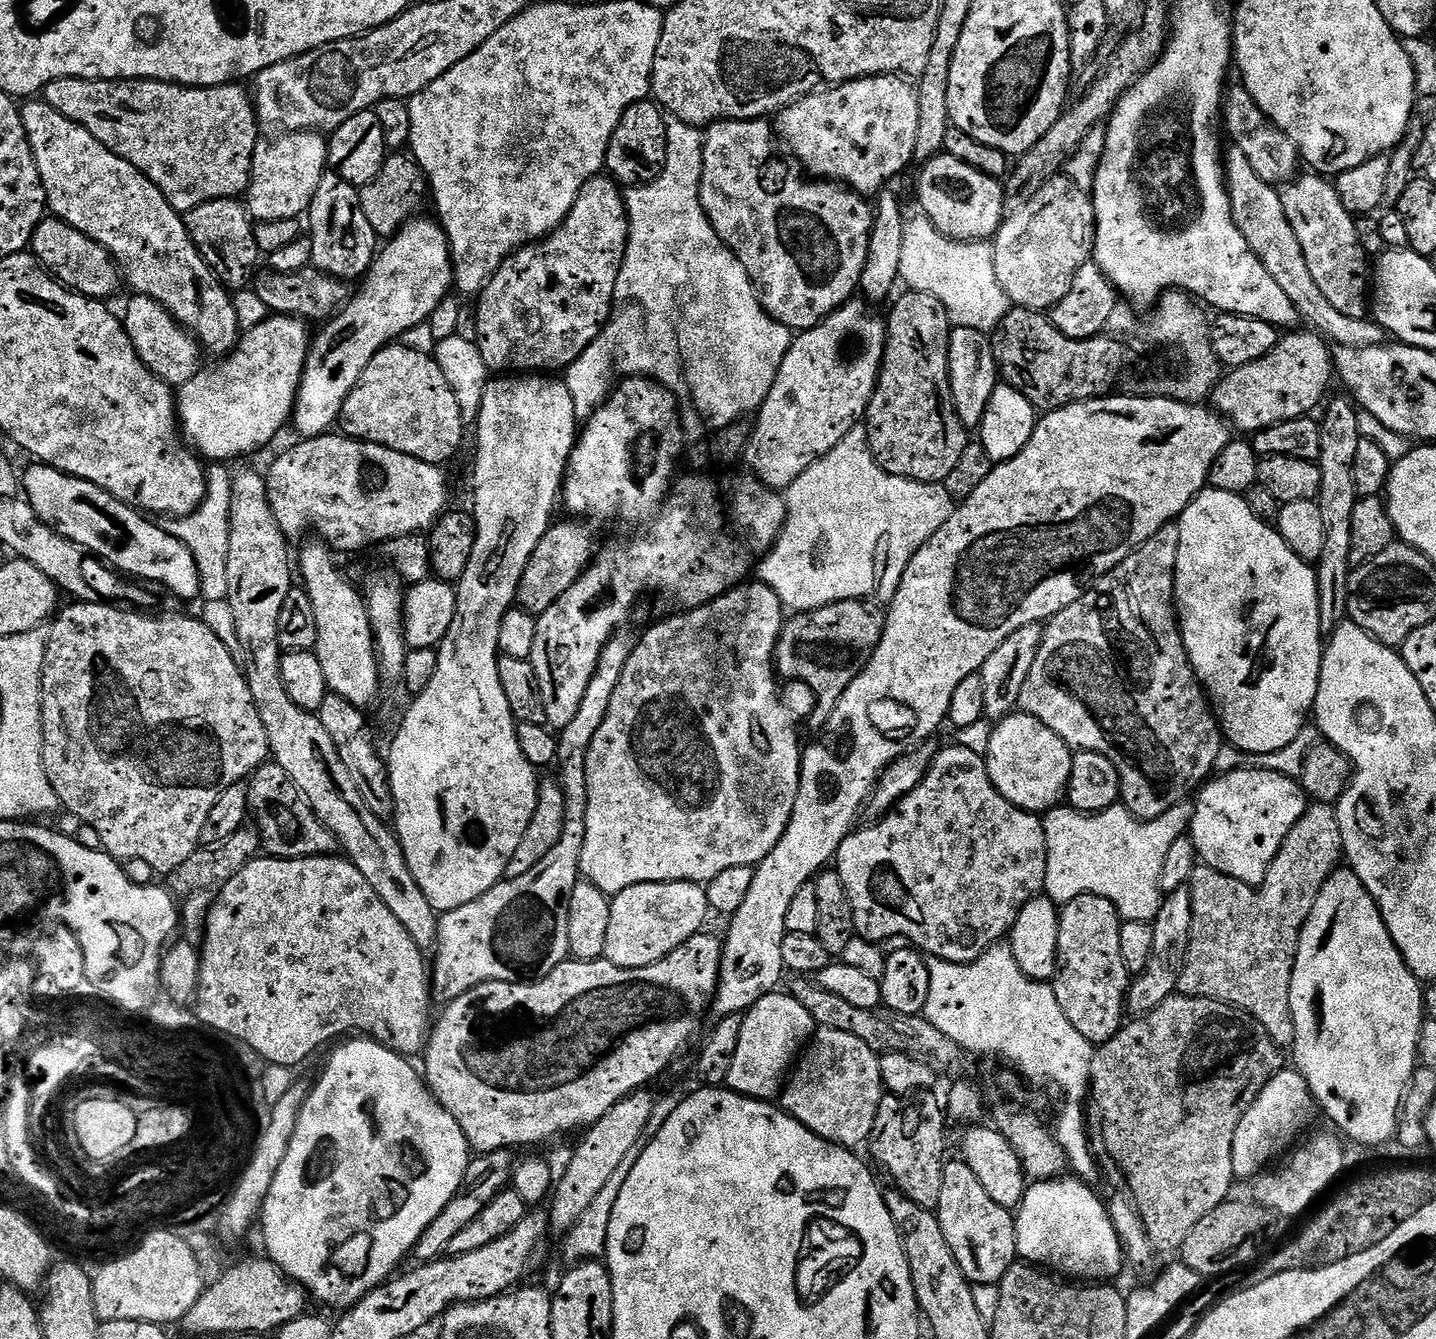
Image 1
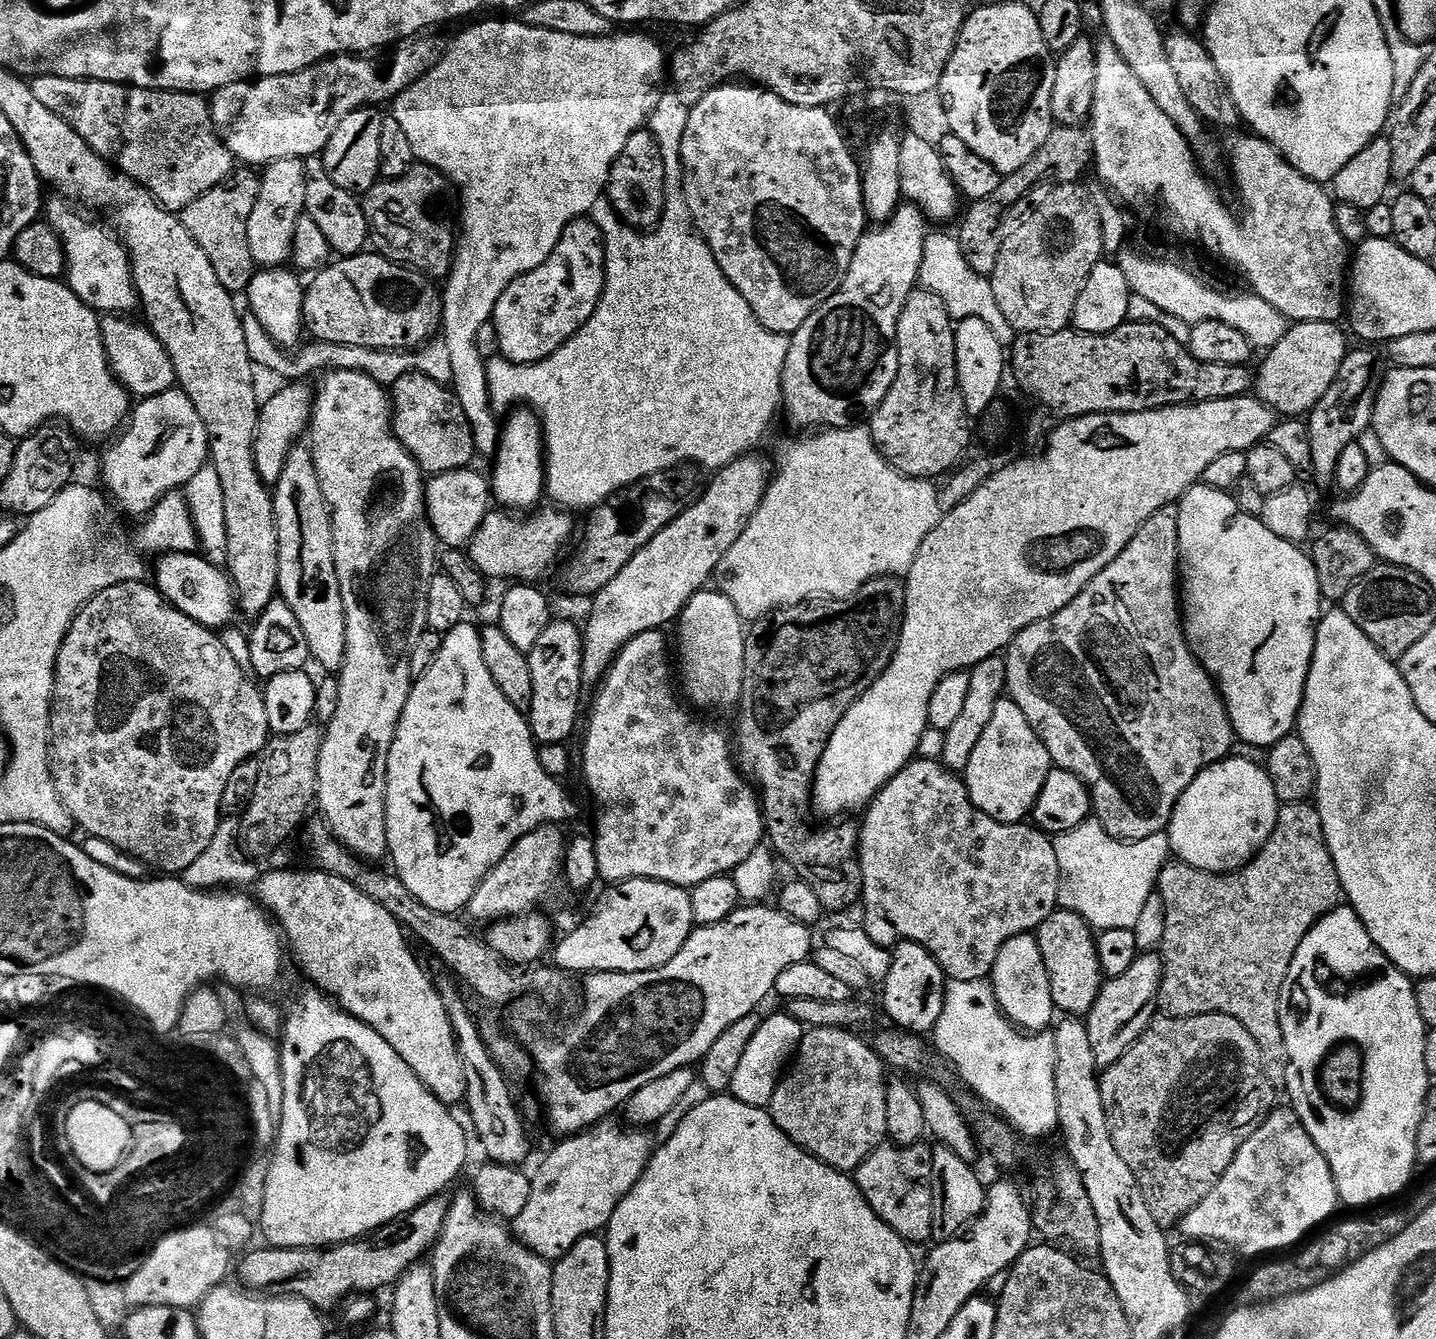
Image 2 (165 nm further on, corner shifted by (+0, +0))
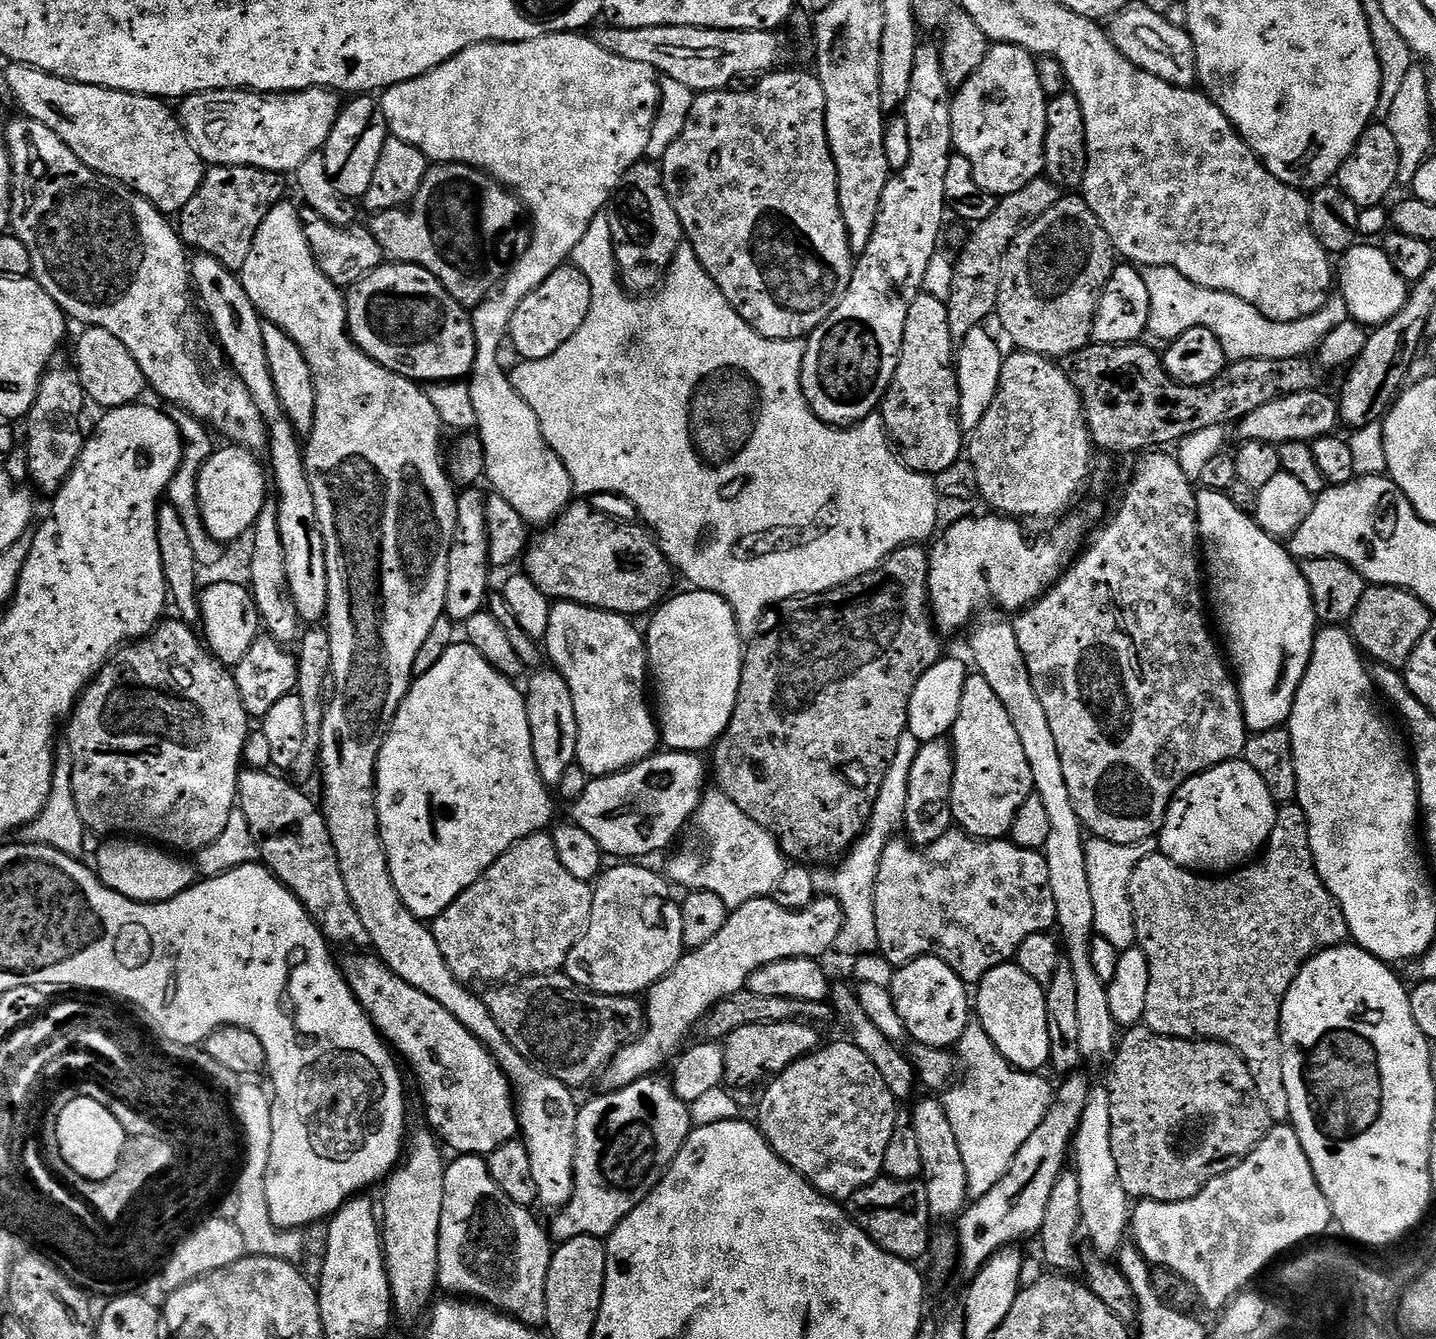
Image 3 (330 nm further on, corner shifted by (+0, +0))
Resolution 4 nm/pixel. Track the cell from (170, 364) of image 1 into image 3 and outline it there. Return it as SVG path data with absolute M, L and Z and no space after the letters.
M85 327L84 332L76 340L76 360L74 367L80 384L84 387L85 397L92 400L100 407L100 410L109 408L121 408L127 404L137 403L140 396L146 392L142 366L130 354L130 350L110 334L110 330Z

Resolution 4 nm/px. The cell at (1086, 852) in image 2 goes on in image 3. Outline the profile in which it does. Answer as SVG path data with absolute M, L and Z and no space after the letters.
M1092 838L1084 845L1086 874L1090 874L1090 895L1094 898L1095 935L1101 936L1116 949L1123 950L1136 944L1130 878L1134 874L1134 866L1138 866L1142 858L1157 855L1157 852L1158 844L1155 839L1143 840L1137 844L1115 844L1109 840Z

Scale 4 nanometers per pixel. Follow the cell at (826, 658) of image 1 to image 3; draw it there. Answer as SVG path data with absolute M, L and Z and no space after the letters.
M919 543L905 544L894 555L887 556L873 572L867 572L848 584L813 596L796 596L792 600L783 600L767 617L766 627L747 641L734 714L730 718L728 728L711 749L710 768L711 771L712 768L716 771L715 787L724 792L726 798L730 798L730 802L734 802L738 810L742 810L742 814L754 818L758 826L762 826L775 836L789 861L799 862L805 866L828 864L831 860L839 861L868 831L876 799L894 762L894 754L898 754L898 742L902 734L908 730L908 711L914 686L918 686L918 678L922 678L922 674L926 674L926 670L930 670L930 666L934 666L942 658L942 636L934 623L928 599L929 561L930 552L927 547L924 548Z

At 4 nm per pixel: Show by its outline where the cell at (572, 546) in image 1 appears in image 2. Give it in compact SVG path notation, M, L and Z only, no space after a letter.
M688 466L681 467L678 475L680 480L671 471L659 472L656 476L647 476L640 483L632 485L623 493L624 501L620 509L611 508L611 503L605 502L593 509L588 520L588 525L583 525L584 545L572 556L568 565L563 565L564 573L560 576L560 584L572 596L585 596L591 598L610 582L610 578L618 578L618 570L646 546L674 518L678 518L682 509L692 508L700 499L706 484L699 480L693 469Z

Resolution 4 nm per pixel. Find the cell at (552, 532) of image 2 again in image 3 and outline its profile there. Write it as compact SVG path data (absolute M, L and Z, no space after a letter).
M580 498L568 505L568 508L561 514L560 519L555 521L551 526L545 527L541 536L533 535L528 545L527 552L522 557L523 571L530 578L530 582L534 582L534 586L538 586L538 590L542 590L542 594L546 594L548 599L553 602L569 600L575 604L581 604L587 608L597 608L603 612L616 612L619 616L636 618L639 612L645 614L651 613L673 591L672 575L674 569L672 563L664 556L664 551L660 548L660 541L643 523L635 522L636 524L627 524L624 520L615 520L612 516L607 516L600 508L595 508L595 503L589 502L587 499Z

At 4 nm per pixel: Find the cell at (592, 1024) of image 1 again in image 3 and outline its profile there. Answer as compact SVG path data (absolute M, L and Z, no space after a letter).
M832 894L821 895L811 906L803 908L800 912L791 912L788 908L778 906L778 902L771 898L751 900L743 904L741 908L735 909L729 915L726 926L722 926L722 930L718 930L718 934L714 934L714 938L710 938L710 942L706 942L706 946L685 951L679 962L668 971L667 976L661 978L653 988L648 989L646 993L646 1027L635 1040L616 1051L616 1057L608 1063L608 1067L599 1077L598 1084L601 1084L601 1089L625 1088L638 1082L644 1076L659 1073L661 1071L659 1068L667 1062L668 1056L675 1057L677 1055L678 1049L685 1043L683 1040L691 1034L692 1027L695 1024L697 1027L715 1004L730 998L730 994L745 991L749 978L762 966L770 966L774 962L793 960L803 956L824 958L828 951L831 953L835 949L838 934L842 934L843 921L844 907Z

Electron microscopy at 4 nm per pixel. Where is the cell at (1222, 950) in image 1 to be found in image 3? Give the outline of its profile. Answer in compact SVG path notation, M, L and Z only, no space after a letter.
M1299 803L1279 805L1276 809L1276 825L1270 834L1262 855L1255 862L1231 873L1213 878L1208 874L1197 874L1187 868L1179 868L1170 858L1163 854L1147 856L1134 866L1134 874L1130 878L1130 902L1134 910L1134 926L1136 927L1136 944L1146 954L1150 966L1150 990L1146 990L1146 1010L1143 1023L1159 1036L1182 1038L1183 1040L1217 1040L1228 1044L1248 1063L1250 1074L1254 1078L1254 1086L1258 1090L1258 1098L1262 1098L1262 1106L1266 1106L1266 1114L1274 1122L1284 1122L1290 1117L1290 1098L1286 1098L1286 1081L1282 1079L1282 1042L1280 1041L1280 1015L1282 1002L1294 982L1298 978L1300 968L1311 956L1321 948L1336 948L1349 939L1348 923L1340 909L1340 903L1330 894L1330 890L1322 882L1316 869L1316 863L1310 850L1310 834L1308 819Z

